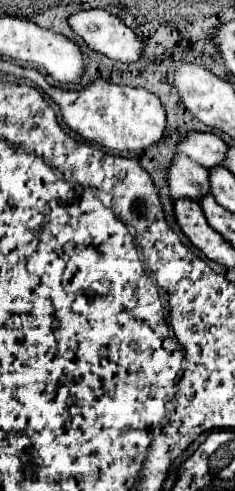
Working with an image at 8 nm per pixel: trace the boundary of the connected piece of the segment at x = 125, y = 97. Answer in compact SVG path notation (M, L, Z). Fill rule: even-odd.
M39 72L37 86L59 106L65 124L87 142L97 142L109 150L143 150L163 136L165 110L159 98L145 88L117 86L105 78L97 78L83 90L63 90L47 84Z

